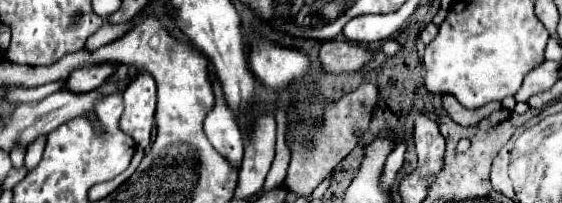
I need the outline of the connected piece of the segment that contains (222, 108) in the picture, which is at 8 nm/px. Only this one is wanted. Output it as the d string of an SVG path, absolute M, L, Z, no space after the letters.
M216 75L212 77L214 83L214 95L216 95L216 105L214 109L208 113L206 121L204 121L204 131L208 141L212 143L212 147L232 165L232 167L240 167L242 163L242 153L244 153L244 143L242 143L242 135L238 129L238 123L234 121L232 111L228 109L222 89L218 85Z

